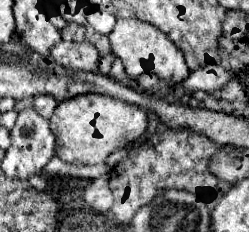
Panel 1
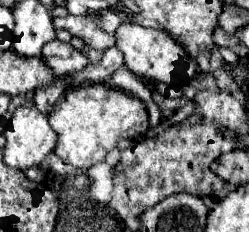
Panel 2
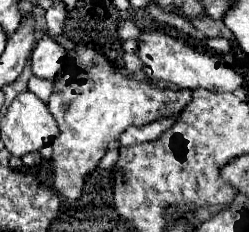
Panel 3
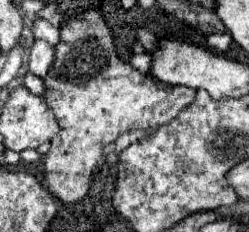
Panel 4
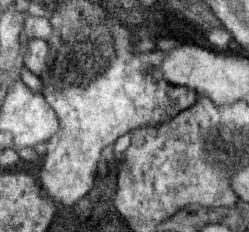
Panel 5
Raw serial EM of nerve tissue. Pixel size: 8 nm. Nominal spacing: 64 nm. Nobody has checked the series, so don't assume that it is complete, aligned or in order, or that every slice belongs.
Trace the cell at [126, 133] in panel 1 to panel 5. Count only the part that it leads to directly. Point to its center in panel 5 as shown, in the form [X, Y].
[94, 80]

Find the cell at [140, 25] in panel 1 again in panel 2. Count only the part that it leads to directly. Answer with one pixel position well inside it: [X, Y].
[149, 53]

